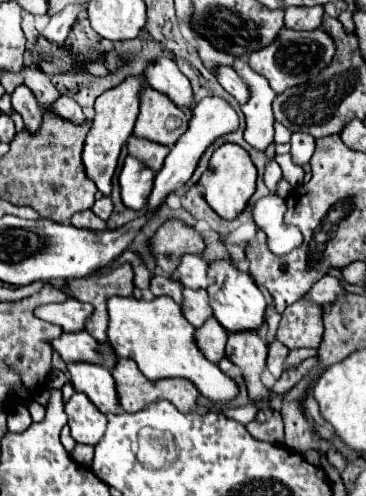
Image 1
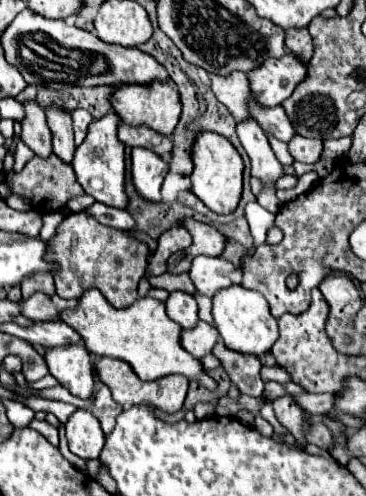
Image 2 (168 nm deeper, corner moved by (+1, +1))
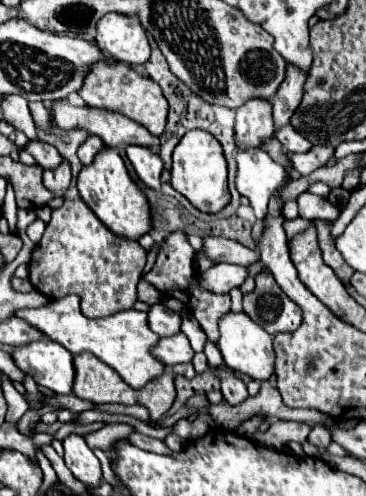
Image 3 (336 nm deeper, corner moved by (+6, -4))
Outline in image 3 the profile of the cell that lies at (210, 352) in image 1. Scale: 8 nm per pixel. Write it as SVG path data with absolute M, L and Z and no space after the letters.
M175 334L169 338L159 338L159 342L153 348L153 356L163 362L165 366L173 366L179 362L191 362L193 358L193 348L189 346L189 340L185 334Z

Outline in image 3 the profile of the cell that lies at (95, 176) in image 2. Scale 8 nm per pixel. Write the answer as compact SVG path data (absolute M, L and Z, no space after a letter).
M105 148L97 154L91 166L85 166L77 178L77 190L83 202L97 214L97 218L117 236L127 240L139 240L147 234L151 226L151 212L149 202L141 188L131 180L119 152L115 148Z

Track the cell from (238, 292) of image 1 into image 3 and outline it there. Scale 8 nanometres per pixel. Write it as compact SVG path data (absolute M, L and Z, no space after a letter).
M245 312L239 314L225 314L219 322L219 330L221 330L221 338L217 342L223 362L227 368L245 374L253 380L269 380L275 374L273 362L275 362L275 354L273 354L273 336L269 336L261 326L257 326L253 320L249 320L249 316Z

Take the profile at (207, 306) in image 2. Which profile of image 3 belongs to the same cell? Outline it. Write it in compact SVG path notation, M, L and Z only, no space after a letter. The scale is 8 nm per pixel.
M207 340L203 352L211 367L219 367L223 363L221 353L215 343Z

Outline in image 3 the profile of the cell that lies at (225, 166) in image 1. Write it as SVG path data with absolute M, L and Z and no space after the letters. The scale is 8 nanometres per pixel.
M205 130L187 132L173 150L171 166L171 186L183 194L197 210L215 214L229 202L227 190L227 162L221 150L219 140Z

